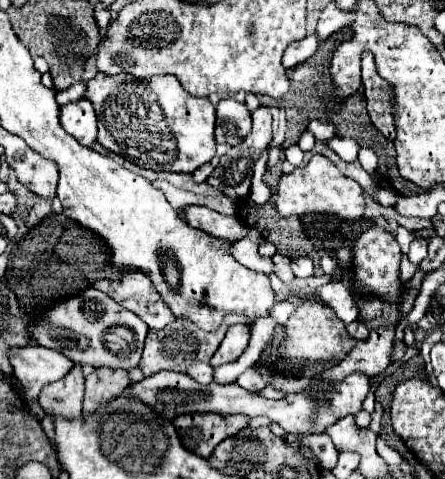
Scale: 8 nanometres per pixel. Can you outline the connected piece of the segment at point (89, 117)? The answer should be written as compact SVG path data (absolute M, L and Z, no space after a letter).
M77 100L61 106L59 122L65 132L75 136L83 146L91 146L97 136L97 118L89 100Z

